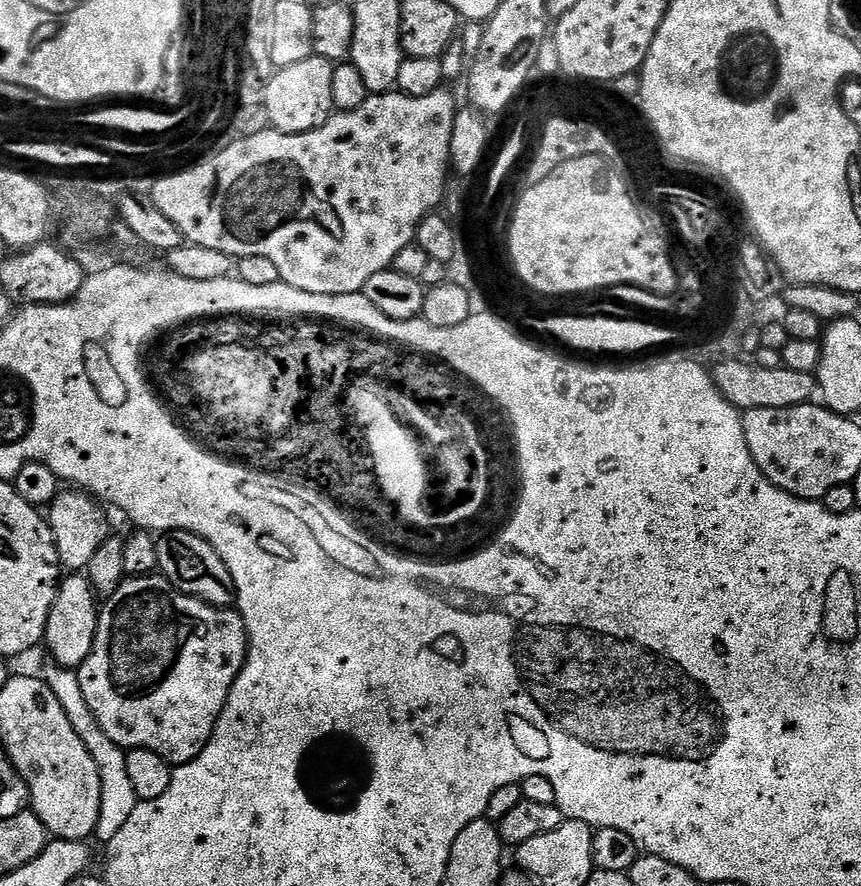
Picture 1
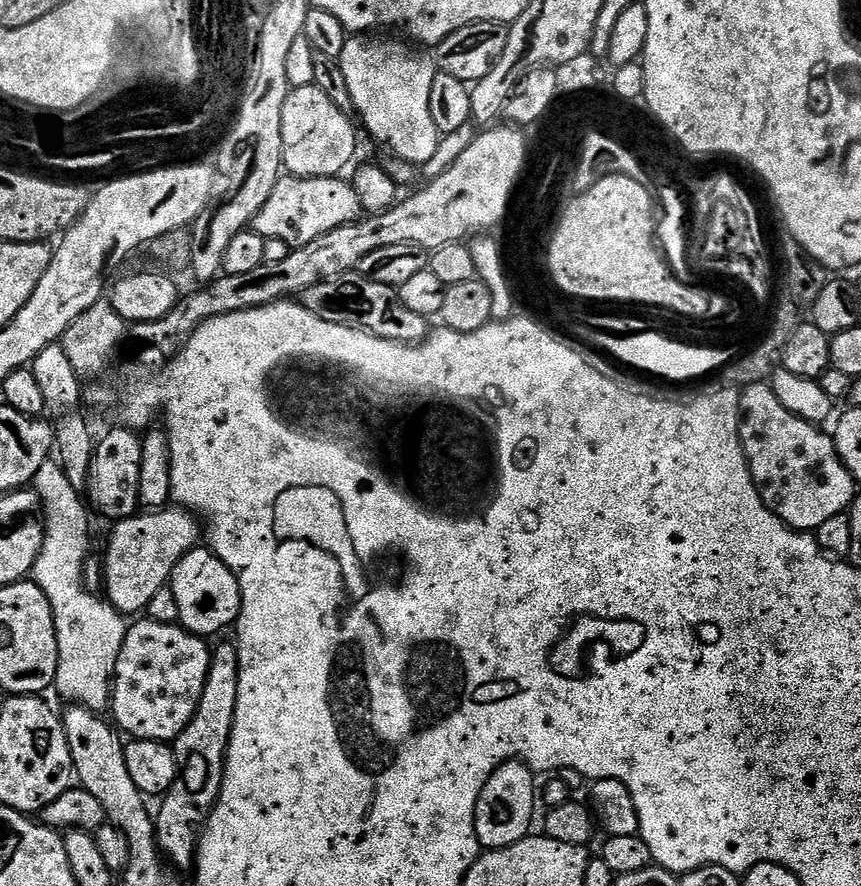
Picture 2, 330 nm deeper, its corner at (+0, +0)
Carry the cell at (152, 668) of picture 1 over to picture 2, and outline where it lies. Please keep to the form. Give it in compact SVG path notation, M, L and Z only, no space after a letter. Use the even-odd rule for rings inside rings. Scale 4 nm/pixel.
M140 618L129 627L116 655L112 691L110 693L110 716L121 733L129 732L129 737L137 740L175 741L181 730L196 713L200 701L200 691L204 688L204 675L208 672L210 648L201 637L180 627L179 623L163 624L157 620Z

